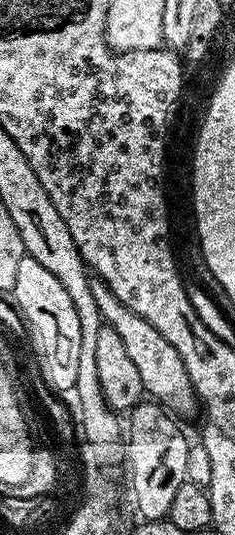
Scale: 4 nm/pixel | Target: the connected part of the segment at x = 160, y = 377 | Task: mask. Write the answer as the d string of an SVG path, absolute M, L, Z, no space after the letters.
M92 278L89 290L97 300L97 309L104 324L117 329L117 333L120 334L133 366L141 376L144 392L160 407L180 420L189 418L194 411L196 414L200 410L199 398L193 389L193 381L189 381L189 373L185 373L185 361L181 361L181 353L177 353L177 349L173 349L173 345L169 345L169 341L165 341L165 337L161 337L161 333L157 333L157 329L153 329L149 321L145 321L145 317L137 317L133 309L117 301L113 289L109 289L109 285L105 285L103 279Z

